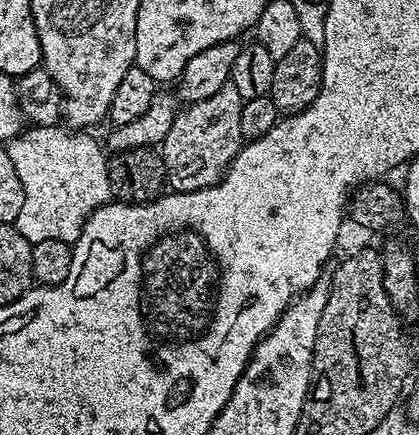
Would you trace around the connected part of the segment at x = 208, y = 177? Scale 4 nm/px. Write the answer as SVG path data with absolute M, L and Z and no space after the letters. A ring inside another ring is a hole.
M232 84L219 88L219 92L207 96L207 100L192 103L186 110L189 110L186 114L185 111L177 113L171 132L167 132L159 147L161 159L165 162L168 189L178 194L217 185L243 145L243 99Z

